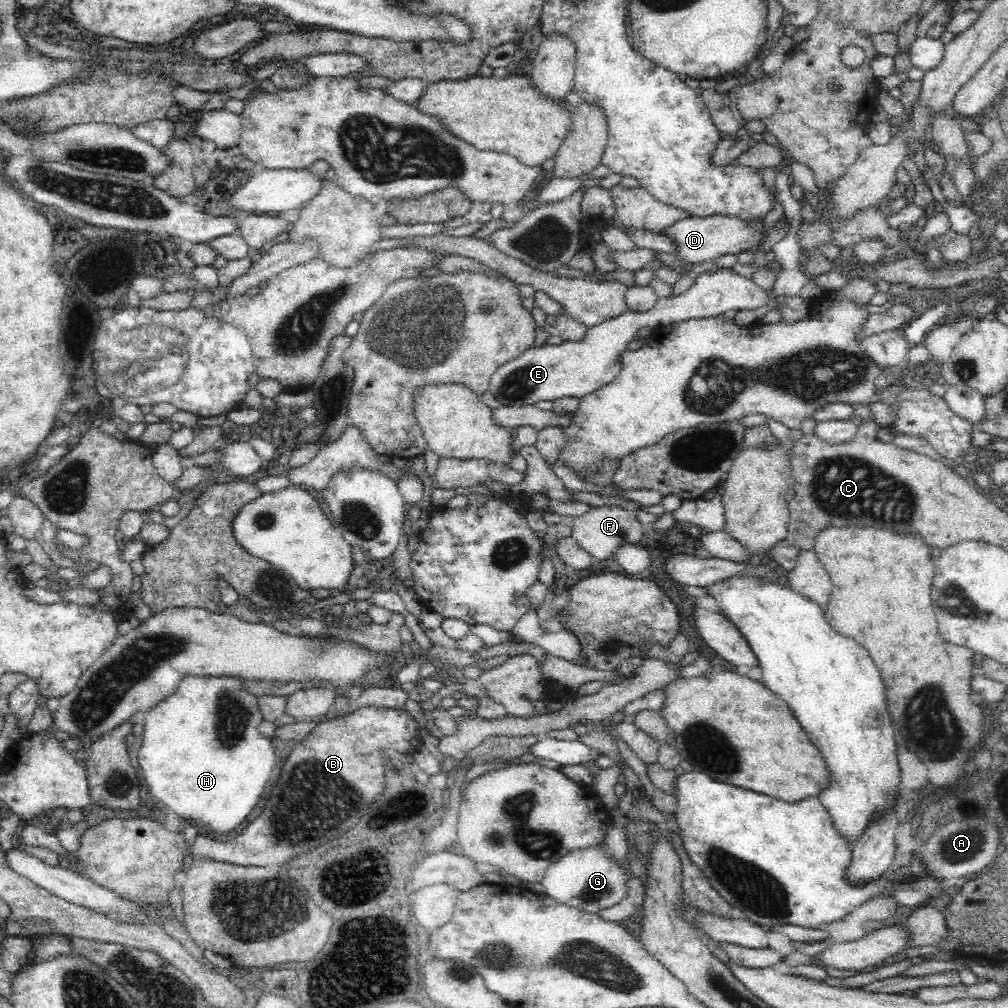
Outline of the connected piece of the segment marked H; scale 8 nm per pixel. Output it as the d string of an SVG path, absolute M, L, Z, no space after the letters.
M189 676L179 682L179 687L176 689L174 696L170 696L158 708L145 713L144 738L140 748L137 750L136 758L139 764L140 781L143 783L142 787L147 788L150 799L156 800L157 804L164 804L168 810L172 810L178 816L180 821L196 826L202 833L208 831L216 834L216 836L228 836L234 828L238 828L246 820L246 816L262 800L262 794L266 790L266 784L268 784L268 780L272 776L272 768L274 768L277 760L271 739L263 737L262 733L258 731L258 725L262 722L262 715L258 712L256 700L257 698L246 694L246 691L242 690L242 682L238 682L238 680Z

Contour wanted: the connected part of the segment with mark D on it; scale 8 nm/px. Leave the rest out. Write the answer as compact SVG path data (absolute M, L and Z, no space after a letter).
M684 218L667 228L664 228L660 235L664 235L670 245L672 245L672 254L679 260L682 260L687 266L702 264L702 262L715 261L718 256L726 254L738 254L743 250L754 250L762 237L762 225L754 224L747 226L740 220L731 220L730 218Z

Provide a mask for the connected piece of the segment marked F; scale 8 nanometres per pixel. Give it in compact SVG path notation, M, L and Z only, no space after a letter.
M616 504L590 505L587 512L573 517L569 522L572 525L571 536L584 550L590 552L594 560L610 559L623 544L638 545L645 537L646 526L638 521L636 513Z

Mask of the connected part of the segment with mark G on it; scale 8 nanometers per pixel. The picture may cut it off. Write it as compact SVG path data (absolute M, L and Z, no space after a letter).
M592 847L566 854L550 864L541 883L545 894L558 903L594 914L623 899L627 891L625 886L627 875L618 864L612 863L608 857L596 851L596 847Z

